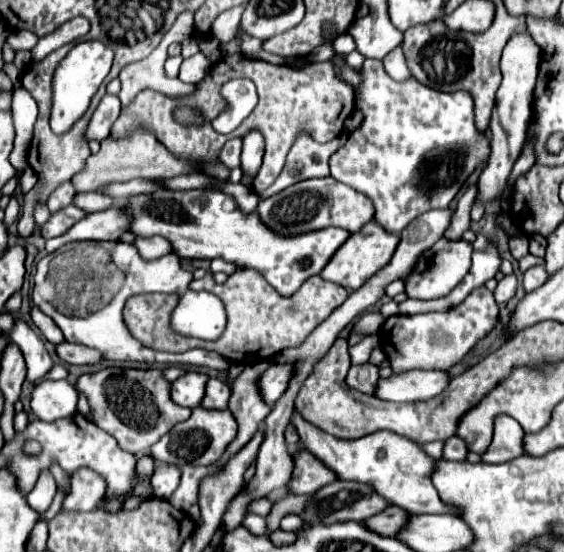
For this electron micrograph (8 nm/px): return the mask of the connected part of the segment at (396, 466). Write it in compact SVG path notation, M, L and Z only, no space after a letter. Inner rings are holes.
M293 413L291 421L295 423L299 441L305 445L305 449L319 457L325 465L329 465L329 469L333 469L339 479L371 483L385 499L389 499L391 505L403 507L405 511L415 515L417 513L437 513L455 517L461 515L461 509L453 509L453 505L445 505L445 501L441 501L437 489L431 483L435 459L407 437L393 435L391 431L377 431L361 439L341 441L337 437L331 437L329 433L321 433L319 429L303 421L301 415L297 413Z

